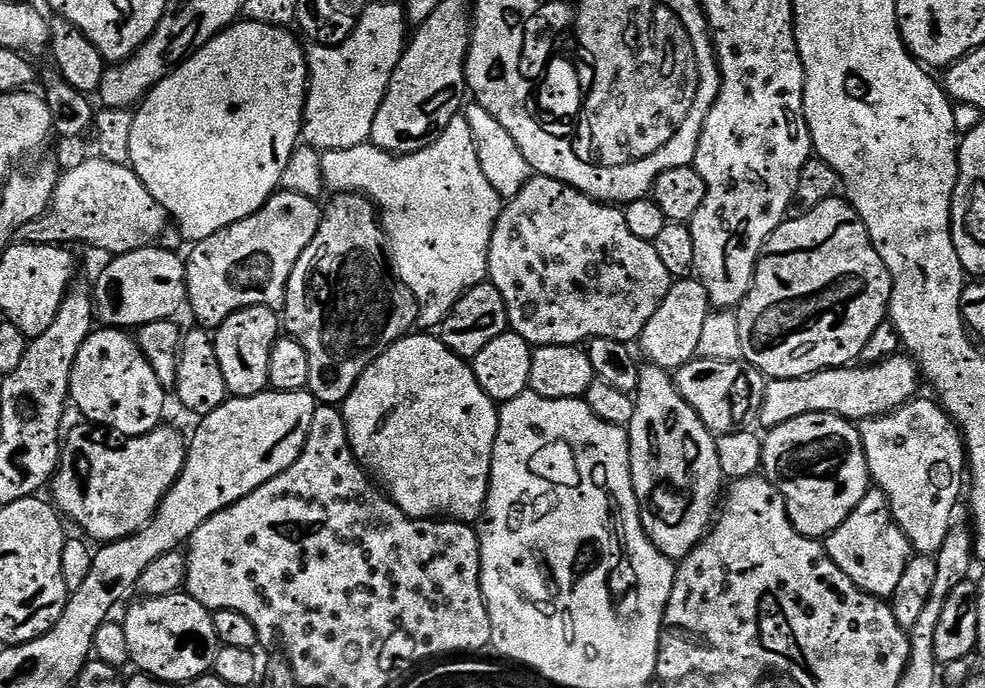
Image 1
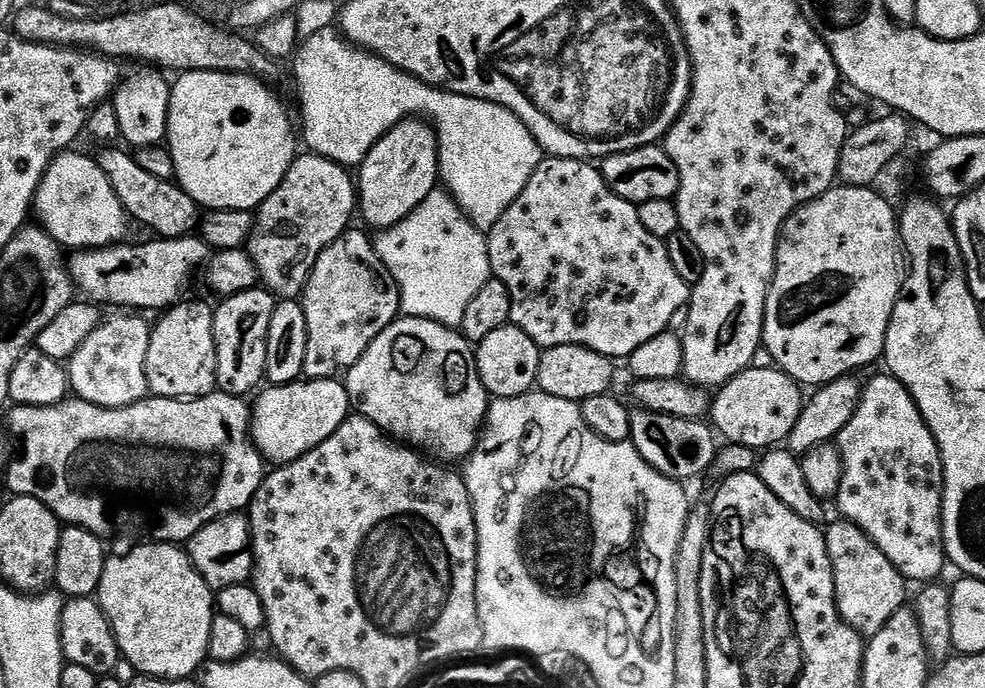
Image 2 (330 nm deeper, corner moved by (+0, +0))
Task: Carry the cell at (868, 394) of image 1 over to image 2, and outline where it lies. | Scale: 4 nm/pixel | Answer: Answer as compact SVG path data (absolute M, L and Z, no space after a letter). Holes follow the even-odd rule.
M749 366L715 393L710 404L711 427L732 444L771 450L783 445L790 430L794 430L794 422L798 422L804 409L805 397L800 392L801 385L779 368L758 370Z

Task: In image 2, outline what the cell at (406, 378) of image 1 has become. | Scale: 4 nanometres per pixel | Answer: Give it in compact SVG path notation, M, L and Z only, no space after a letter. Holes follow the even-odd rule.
M417 316L398 318L386 330L382 330L382 334L378 334L378 338L374 338L374 342L370 342L370 346L364 351L362 358L358 358L356 365L348 369L346 373L346 387L351 407L359 415L365 416L370 422L374 422L374 426L378 426L382 431L388 433L393 440L405 446L411 446L421 453L427 454L429 457L439 458L444 462L452 462L448 460L460 459L460 461L463 461L465 458L471 456L472 451L476 449L477 439L484 427L490 403L489 394L484 389L484 383L476 369L476 353L473 345L469 344L459 331L447 328L445 324L439 324L433 320L418 318Z

